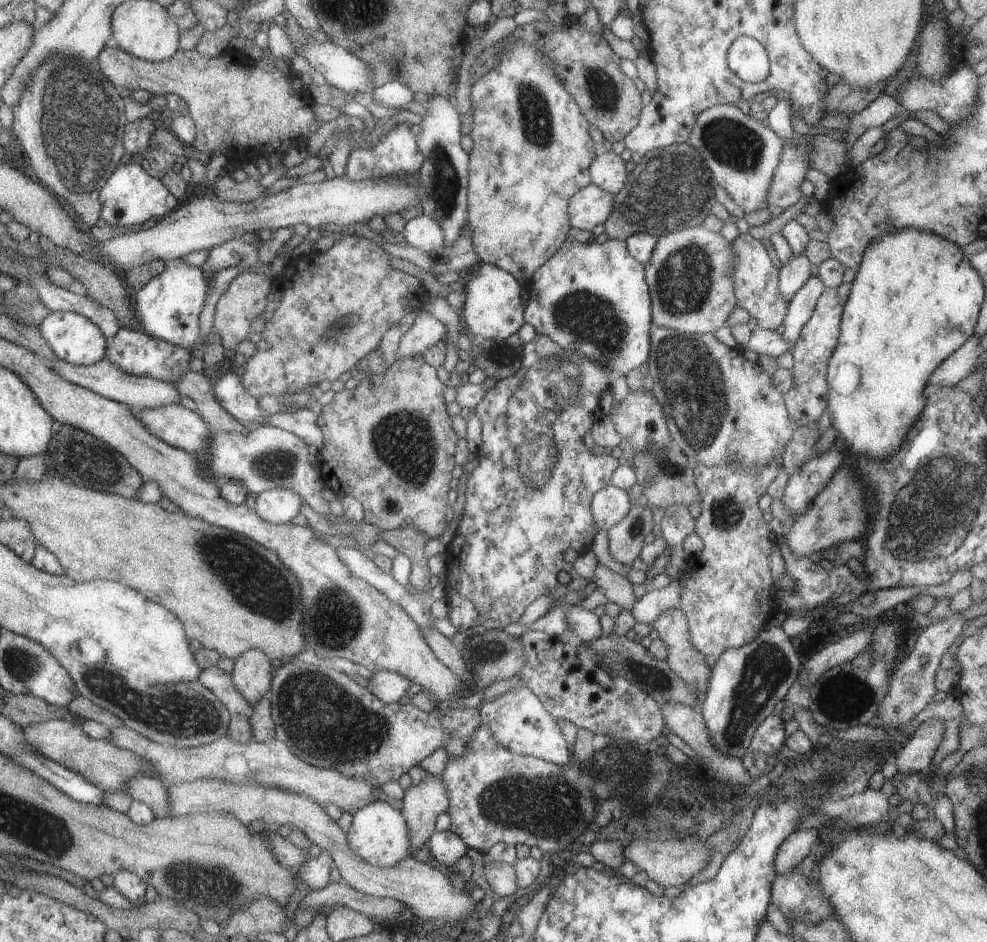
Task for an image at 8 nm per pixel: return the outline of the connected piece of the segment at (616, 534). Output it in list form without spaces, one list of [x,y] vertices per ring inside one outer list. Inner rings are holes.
[[[637,496],[629,513],[607,530],[610,554],[618,562],[631,564],[638,558],[644,539],[653,532],[653,506],[652,502]]]

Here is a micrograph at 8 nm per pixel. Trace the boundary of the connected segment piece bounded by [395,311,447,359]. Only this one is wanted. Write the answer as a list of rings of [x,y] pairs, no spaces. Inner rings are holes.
[[[422,312],[409,330],[401,337],[398,343],[397,359],[423,353],[436,341],[443,340],[444,330],[447,329],[444,320],[436,319],[432,314]]]

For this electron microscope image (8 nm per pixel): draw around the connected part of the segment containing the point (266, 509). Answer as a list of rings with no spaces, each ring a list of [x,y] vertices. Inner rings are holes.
[[[275,488],[255,495],[255,511],[270,524],[288,523],[299,513],[303,498],[288,489]]]

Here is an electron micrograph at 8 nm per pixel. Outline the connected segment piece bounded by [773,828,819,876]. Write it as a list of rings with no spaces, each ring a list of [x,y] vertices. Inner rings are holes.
[[[815,829],[798,830],[786,837],[775,852],[773,865],[778,875],[788,876],[800,866],[802,860],[818,844],[819,832]]]

